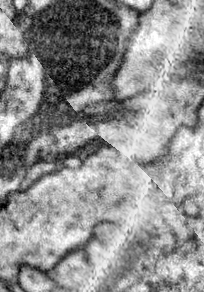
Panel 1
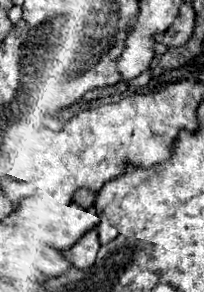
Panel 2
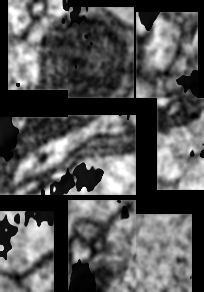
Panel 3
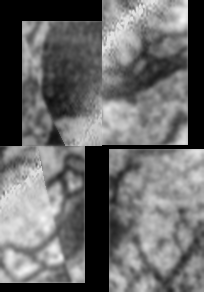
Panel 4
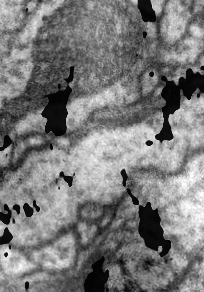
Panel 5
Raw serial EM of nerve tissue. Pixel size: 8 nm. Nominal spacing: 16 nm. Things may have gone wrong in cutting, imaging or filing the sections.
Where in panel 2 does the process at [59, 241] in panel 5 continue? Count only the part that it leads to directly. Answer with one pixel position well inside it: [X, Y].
[84, 254]

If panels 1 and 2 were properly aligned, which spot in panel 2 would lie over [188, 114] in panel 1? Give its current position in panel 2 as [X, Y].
[187, 115]

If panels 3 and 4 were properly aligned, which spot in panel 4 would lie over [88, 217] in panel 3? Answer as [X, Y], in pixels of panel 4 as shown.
[79, 155]

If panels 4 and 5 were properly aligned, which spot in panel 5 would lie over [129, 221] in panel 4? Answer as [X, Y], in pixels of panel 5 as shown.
[119, 243]

